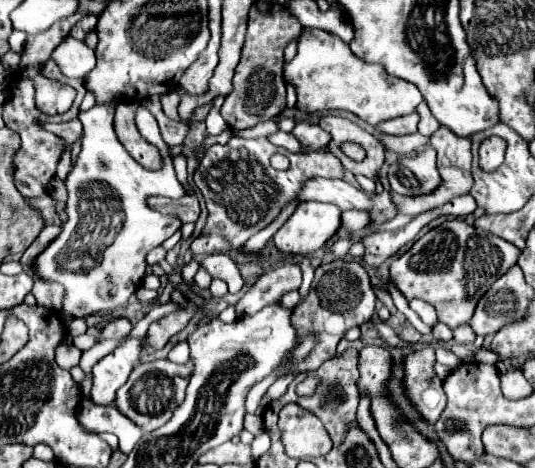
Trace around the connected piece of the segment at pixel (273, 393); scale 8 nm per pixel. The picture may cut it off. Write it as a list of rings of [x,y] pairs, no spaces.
[[[291,372],[289,376],[285,376],[285,378],[279,378],[279,380],[277,380],[277,382],[275,382],[275,384],[273,384],[269,390],[267,390],[267,394],[263,396],[261,404],[263,404],[263,406],[267,406],[271,400],[279,398],[279,396],[281,396],[281,394],[287,390],[287,384],[291,384],[291,382],[295,380],[295,376],[297,376],[297,374],[295,374],[295,372]]]

